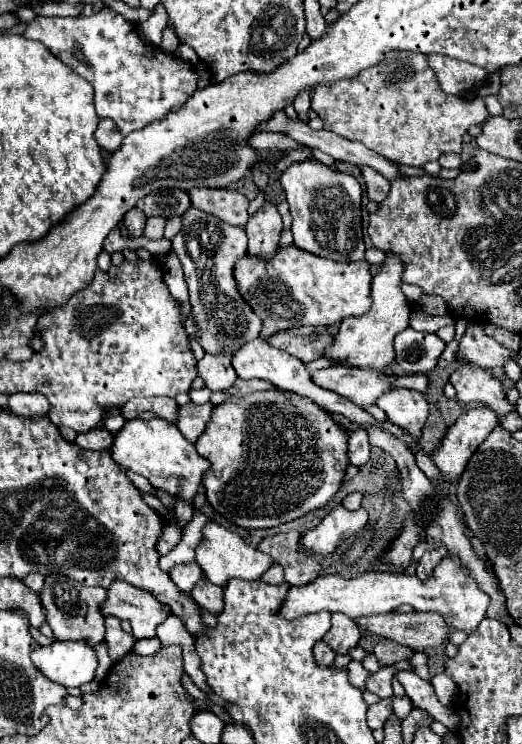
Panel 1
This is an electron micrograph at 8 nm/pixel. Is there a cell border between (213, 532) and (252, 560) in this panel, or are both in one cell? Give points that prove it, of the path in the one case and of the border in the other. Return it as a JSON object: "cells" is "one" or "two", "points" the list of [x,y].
{"cells":"one","points":[[249,556]]}

